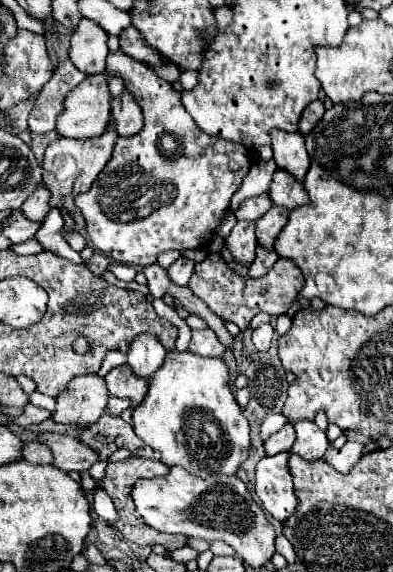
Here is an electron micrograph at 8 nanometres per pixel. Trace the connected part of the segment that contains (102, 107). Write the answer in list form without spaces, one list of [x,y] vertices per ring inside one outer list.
[[[106,74],[86,76],[74,90],[70,90],[70,94],[64,102],[64,112],[58,118],[56,130],[62,136],[68,136],[68,138],[94,138],[94,136],[100,136],[112,120],[110,102],[112,102],[112,94],[108,90]]]

